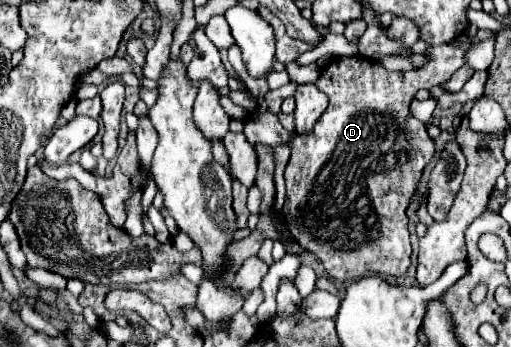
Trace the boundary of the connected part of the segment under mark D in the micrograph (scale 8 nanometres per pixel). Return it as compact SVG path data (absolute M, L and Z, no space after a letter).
M472 42L458 47L448 44L424 52L429 62L407 72L387 71L371 58L341 56L320 70L316 86L330 98L326 112L320 116L308 136L294 136L290 160L284 170L286 208L284 218L296 242L316 254L328 276L340 282L352 282L366 274L402 276L410 266L410 234L406 206L420 180L420 174L434 154L434 142L426 126L410 114L410 100L420 88L432 88L448 80L464 65L466 50Z

